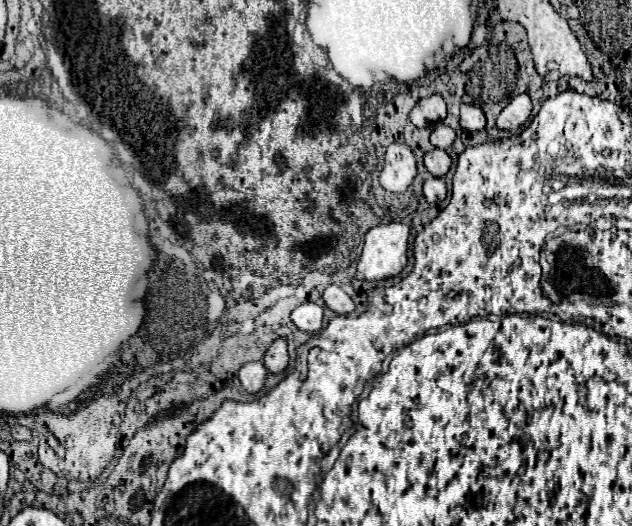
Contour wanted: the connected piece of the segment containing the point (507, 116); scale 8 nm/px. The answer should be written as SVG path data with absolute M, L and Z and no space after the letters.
M518 95L502 109L502 113L496 119L496 125L498 125L498 129L516 131L528 121L530 111L532 111L530 97L528 95Z

